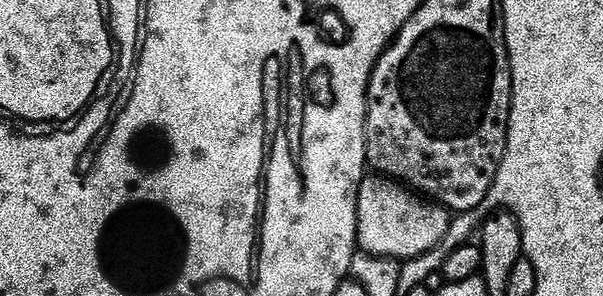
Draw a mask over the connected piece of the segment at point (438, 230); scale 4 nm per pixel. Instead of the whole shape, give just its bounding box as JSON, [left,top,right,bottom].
[356,173,450,261]

